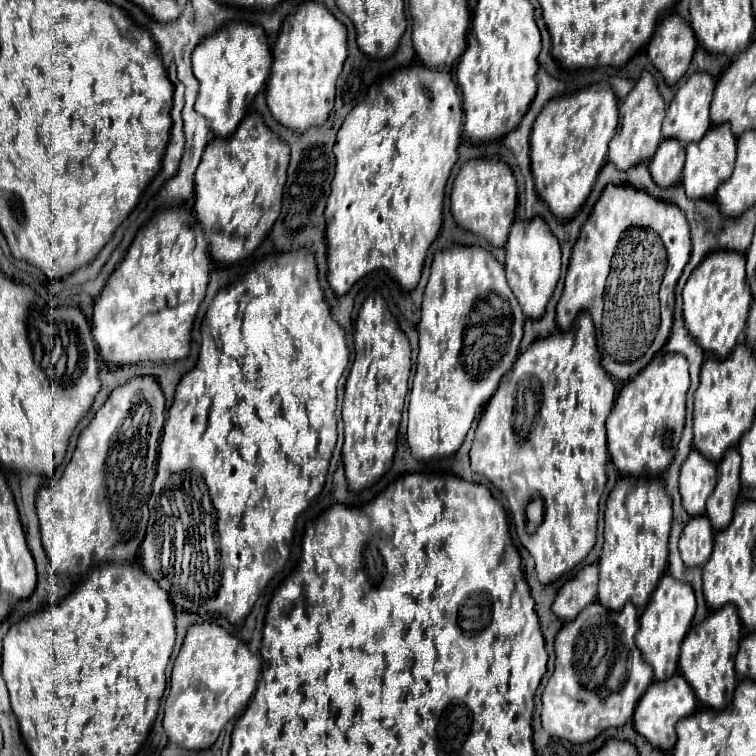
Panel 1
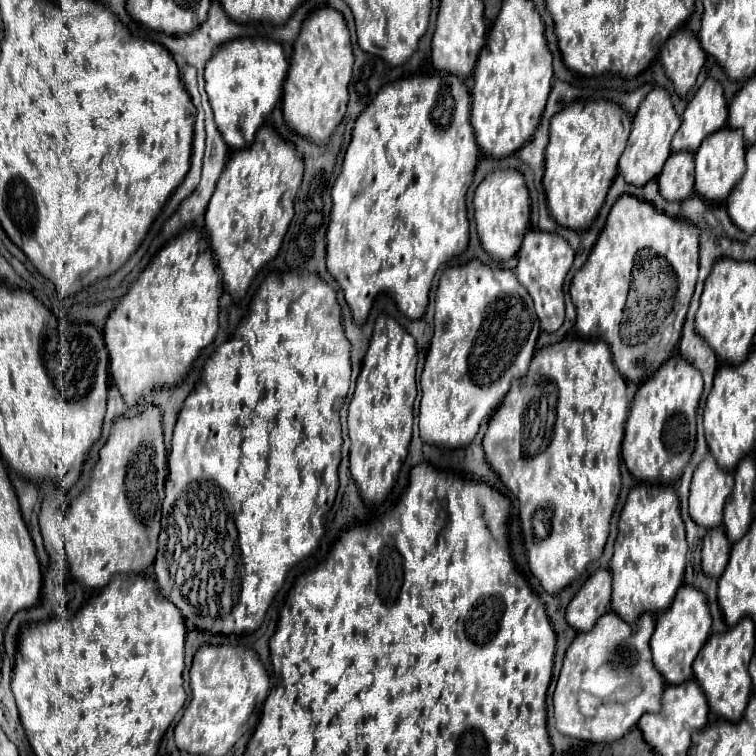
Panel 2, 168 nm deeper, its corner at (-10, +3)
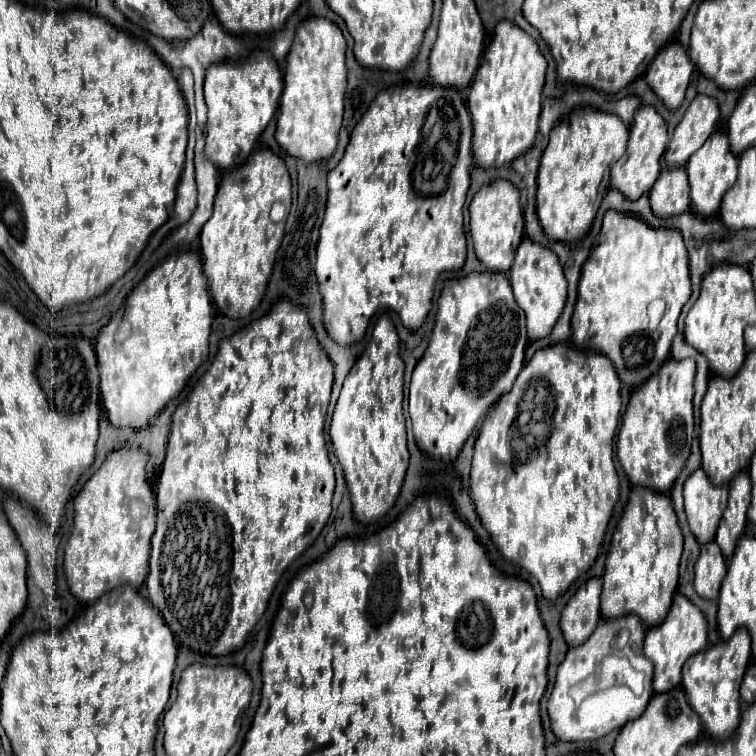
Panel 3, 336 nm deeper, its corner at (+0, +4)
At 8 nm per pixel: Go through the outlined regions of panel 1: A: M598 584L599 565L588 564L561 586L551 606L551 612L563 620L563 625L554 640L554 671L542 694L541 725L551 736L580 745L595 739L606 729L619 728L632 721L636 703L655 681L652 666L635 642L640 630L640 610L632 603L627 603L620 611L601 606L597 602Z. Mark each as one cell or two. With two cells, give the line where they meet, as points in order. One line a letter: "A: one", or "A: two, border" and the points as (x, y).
A: two, border (596, 601), (592, 601), (570, 621), (563, 623)

